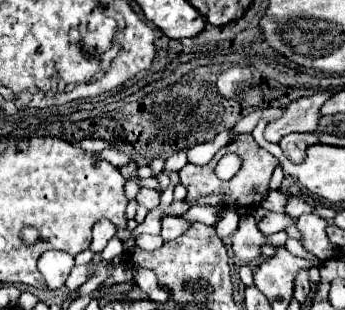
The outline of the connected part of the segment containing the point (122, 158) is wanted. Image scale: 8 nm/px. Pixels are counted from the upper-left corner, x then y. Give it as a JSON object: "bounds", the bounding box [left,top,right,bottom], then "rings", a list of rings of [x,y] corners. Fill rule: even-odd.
{"bounds":[98,149,132,167],"rings":[[[104,149],[104,151],[98,151],[98,159],[108,159],[108,163],[114,163],[116,167],[126,165],[128,161],[132,161],[126,153],[116,151],[116,149]]]}

